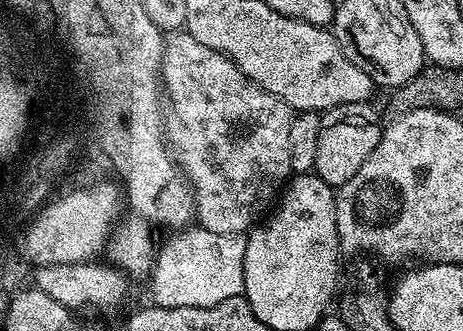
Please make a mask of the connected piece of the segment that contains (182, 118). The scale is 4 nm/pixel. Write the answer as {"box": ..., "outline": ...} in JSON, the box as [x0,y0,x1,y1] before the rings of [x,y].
{"box":[159,32,293,235],"outline":[[[186,32],[172,38],[175,39],[172,42],[170,39],[163,47],[163,63],[159,72],[161,75],[161,86],[165,91],[165,98],[169,103],[170,113],[172,110],[175,113],[176,120],[179,121],[179,154],[177,150],[177,165],[183,171],[183,177],[191,185],[191,192],[195,195],[195,218],[198,225],[209,232],[246,235],[268,213],[269,207],[276,201],[277,195],[284,189],[288,179],[292,177],[288,135],[293,111],[280,98],[275,98],[272,94],[266,94],[259,86],[253,85],[221,51],[205,48],[205,44],[201,44]]]}

